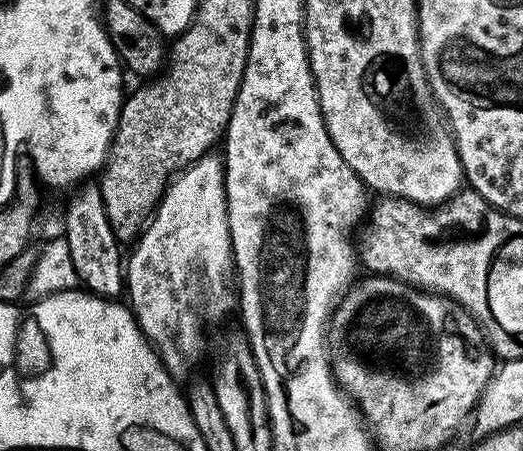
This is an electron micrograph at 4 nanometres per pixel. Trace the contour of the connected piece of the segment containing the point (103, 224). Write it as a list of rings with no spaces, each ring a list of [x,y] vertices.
[[[95,181],[84,182],[75,193],[67,203],[62,231],[69,241],[73,269],[77,269],[80,284],[92,295],[102,295],[104,299],[114,300],[125,291],[125,263],[121,255],[119,259],[121,244],[114,235],[106,209],[103,207],[100,184]]]

